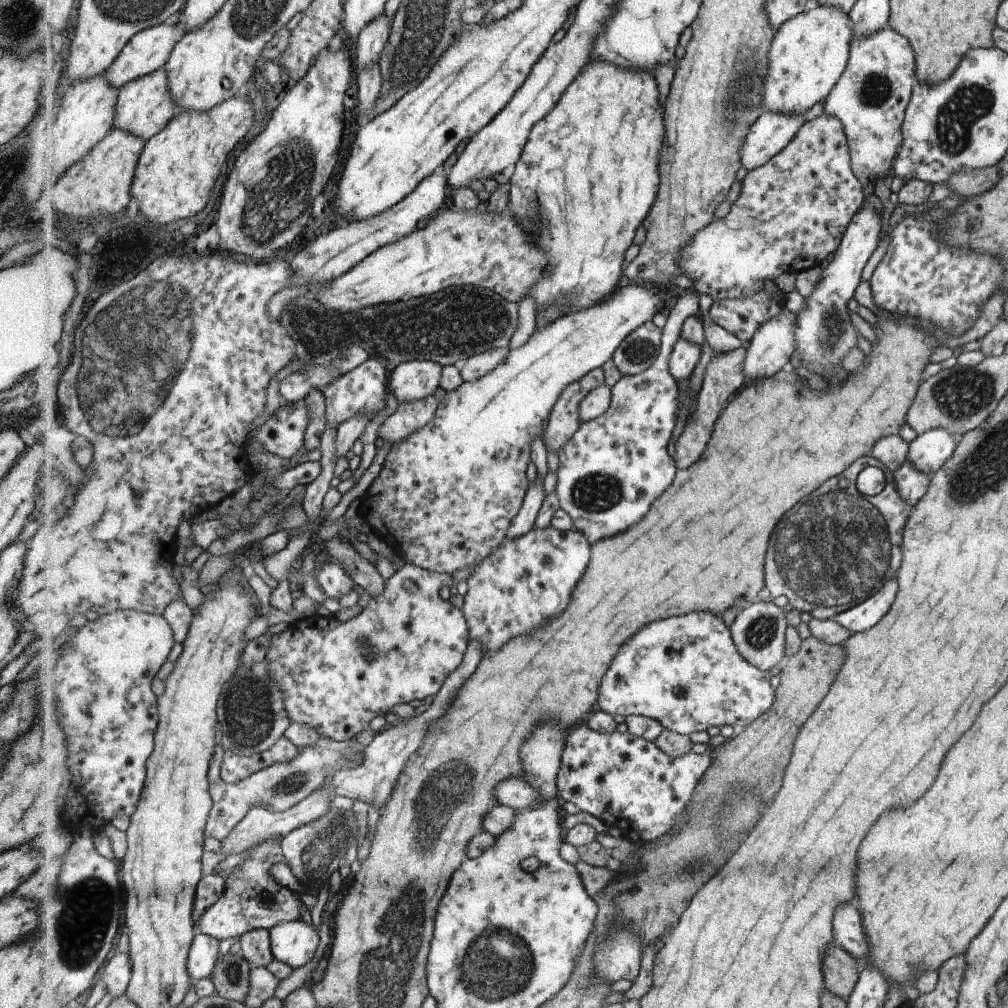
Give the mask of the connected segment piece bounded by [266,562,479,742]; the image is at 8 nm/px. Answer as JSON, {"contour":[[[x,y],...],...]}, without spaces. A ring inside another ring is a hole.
{"contour":[[[406,562],[396,574],[389,580],[387,580],[387,585],[385,586],[385,592],[381,596],[373,597],[368,606],[363,610],[363,613],[351,619],[345,623],[339,622],[337,618],[331,617],[323,618],[314,614],[312,617],[306,618],[304,620],[299,620],[294,622],[292,625],[288,626],[281,634],[276,634],[273,637],[273,644],[271,644],[271,650],[267,654],[267,662],[271,666],[271,676],[277,680],[279,688],[283,690],[283,696],[285,696],[285,705],[287,712],[289,712],[289,718],[292,722],[297,722],[298,724],[307,724],[307,726],[313,726],[319,732],[319,735],[328,737],[329,739],[335,740],[337,742],[349,742],[349,740],[354,740],[355,736],[359,732],[366,730],[371,724],[371,720],[377,716],[384,716],[386,713],[397,706],[397,704],[406,704],[408,702],[413,702],[413,700],[425,700],[425,698],[435,698],[436,695],[443,689],[447,678],[455,672],[463,663],[465,654],[467,653],[467,648],[470,642],[471,630],[469,624],[467,624],[467,618],[462,610],[451,606],[448,601],[445,602],[441,598],[441,588],[450,587],[456,585],[461,581],[468,582],[468,580],[477,572],[479,566],[471,566],[471,568],[465,568],[465,570],[459,570],[454,574],[441,573],[436,571],[431,571],[413,563]],[[409,580],[413,586],[413,592],[405,588],[405,582]],[[365,642],[367,642],[367,648],[372,651],[372,658],[367,658],[363,654],[363,648],[365,648]]]}

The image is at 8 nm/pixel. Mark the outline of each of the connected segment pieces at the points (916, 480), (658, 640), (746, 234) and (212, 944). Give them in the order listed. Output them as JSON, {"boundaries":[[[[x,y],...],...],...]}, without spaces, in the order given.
{"boundaries":[[[[907,461],[892,474],[898,495],[912,507],[925,494],[929,476],[912,467]]],[[[701,610],[693,614],[655,620],[623,644],[603,677],[597,708],[624,717],[651,717],[661,722],[665,729],[689,736],[694,732],[715,732],[718,726],[727,724],[739,730],[757,723],[759,717],[771,710],[777,693],[777,688],[773,688],[771,684],[771,678],[771,672],[759,670],[737,650],[731,630],[725,626],[721,615]]],[[[822,113],[819,118],[806,122],[806,124],[799,130],[799,133],[793,138],[790,146],[784,149],[780,154],[777,154],[766,166],[762,168],[749,171],[742,181],[742,191],[740,197],[732,204],[730,213],[722,218],[711,222],[710,226],[703,228],[703,230],[693,238],[693,242],[681,250],[677,265],[685,275],[692,280],[692,288],[697,290],[700,294],[708,294],[712,297],[713,302],[720,302],[727,298],[751,298],[757,292],[764,290],[765,282],[771,280],[776,282],[781,276],[783,270],[792,272],[799,272],[802,270],[809,270],[814,267],[819,267],[821,262],[830,260],[839,250],[842,245],[843,238],[846,235],[847,228],[851,224],[851,220],[855,218],[855,214],[861,210],[861,206],[866,201],[866,187],[860,182],[859,178],[855,176],[853,168],[851,168],[851,154],[849,150],[849,141],[845,135],[843,124],[839,118],[831,116],[831,114]]],[[[198,932],[193,942],[187,969],[196,982],[214,976],[219,960],[219,940]]]]}

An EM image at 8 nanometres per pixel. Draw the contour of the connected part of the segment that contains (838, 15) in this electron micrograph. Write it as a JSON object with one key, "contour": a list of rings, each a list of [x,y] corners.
{"contour":[[[817,3],[811,4],[797,18],[785,22],[776,33],[769,50],[767,78],[765,78],[765,92],[763,92],[763,106],[766,110],[793,116],[793,114],[806,114],[813,106],[824,103],[847,69],[853,36],[850,14],[845,14],[839,8],[829,8]]]}

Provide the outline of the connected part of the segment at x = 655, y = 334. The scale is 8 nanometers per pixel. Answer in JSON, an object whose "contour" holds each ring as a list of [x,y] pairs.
{"contour":[[[652,321],[640,326],[634,333],[631,333],[626,341],[614,352],[613,362],[621,372],[622,377],[630,377],[649,370],[662,353],[662,338],[664,329],[658,328]]]}

